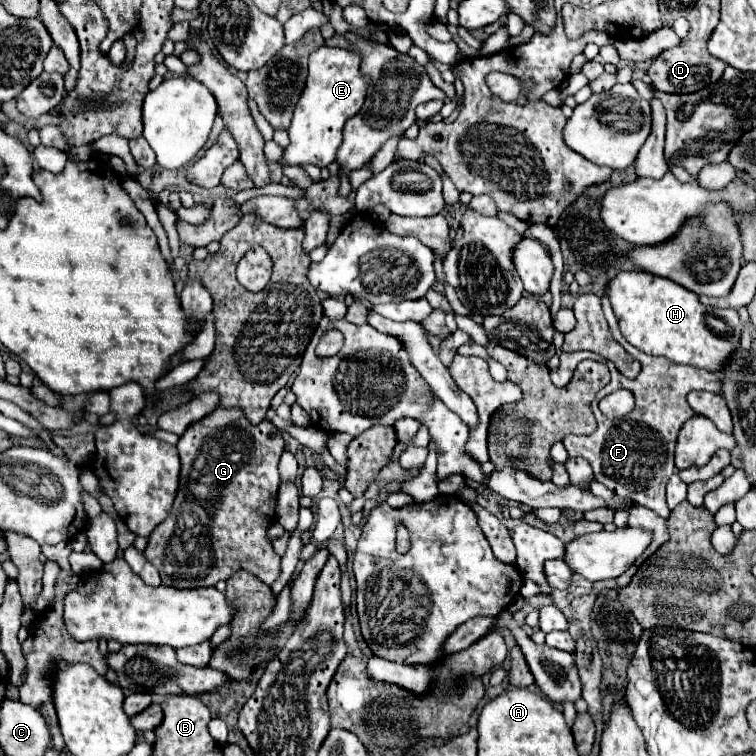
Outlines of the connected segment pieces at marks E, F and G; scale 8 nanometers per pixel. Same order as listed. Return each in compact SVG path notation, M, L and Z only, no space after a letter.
M321 46L309 56L309 76L295 104L293 120L289 126L289 146L283 150L279 166L315 164L319 168L331 164L343 140L345 120L355 116L365 100L367 82L359 74L359 56L345 48Z
M603 296L601 300L603 300L603 312L605 312L613 339L620 343L631 356L639 358L639 362L643 364L641 374L635 380L627 380L613 366L613 362L597 356L593 352L573 352L573 354L563 352L559 356L561 358L559 366L550 370L550 378L555 386L562 388L567 382L570 382L573 370L577 368L577 364L581 360L591 358L591 360L605 362L611 372L611 382L607 384L607 388L599 390L599 400L619 388L629 388L635 396L635 408L631 414L617 418L617 420L609 420L599 410L595 410L597 430L589 436L567 436L567 438L563 438L563 444L571 458L581 456L591 464L597 482L605 484L609 490L617 492L621 498L627 498L641 506L647 506L653 512L657 512L659 516L667 518L669 508L665 504L665 486L675 470L673 452L675 452L675 442L677 442L677 432L695 414L691 410L691 406L687 404L685 396L691 390L707 390L707 392L719 394L719 378L709 370L699 370L695 366L679 366L675 362L667 362L667 358L655 358L649 354L641 354L641 350L631 346L621 334L615 312L613 312L611 304L607 302L607 298Z
M217 408L185 430L177 442L177 450L181 458L179 490L171 514L151 532L149 546L145 548L145 556L159 568L163 584L175 588L207 588L239 570L247 570L271 586L281 576L281 558L267 538L267 528L275 522L277 488L281 482L277 464L283 454L283 438L277 426L269 420L251 426L241 410Z

